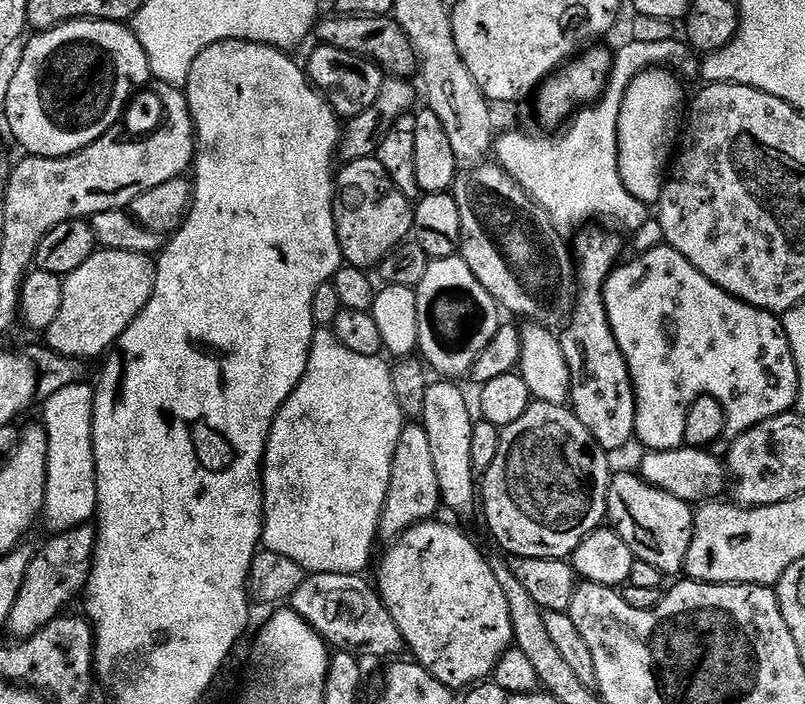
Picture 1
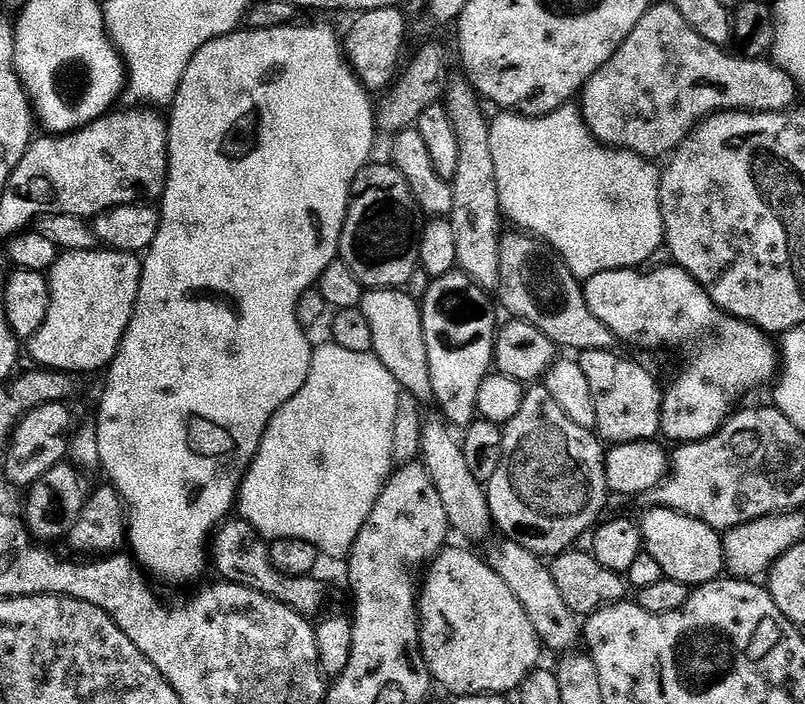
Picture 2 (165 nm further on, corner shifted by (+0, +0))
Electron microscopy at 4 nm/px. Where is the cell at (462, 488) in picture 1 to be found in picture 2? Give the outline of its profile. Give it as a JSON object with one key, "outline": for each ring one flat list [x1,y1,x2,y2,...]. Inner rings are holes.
{"outline":[[369,289,360,298,360,313,370,328,373,355,390,370,401,389,416,391,418,384,427,383,428,355,422,334,419,303,403,289]]}

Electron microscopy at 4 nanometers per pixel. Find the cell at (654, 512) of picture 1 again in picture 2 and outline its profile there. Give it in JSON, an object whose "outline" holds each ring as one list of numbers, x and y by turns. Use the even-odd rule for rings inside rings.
{"outline":[[669,506,662,508,652,508,644,517,638,520,641,538,643,540,643,551,659,566,661,573,672,584,676,586,704,586,709,583,708,580,708,540,710,534,702,527,702,522,694,517,686,516]]}

